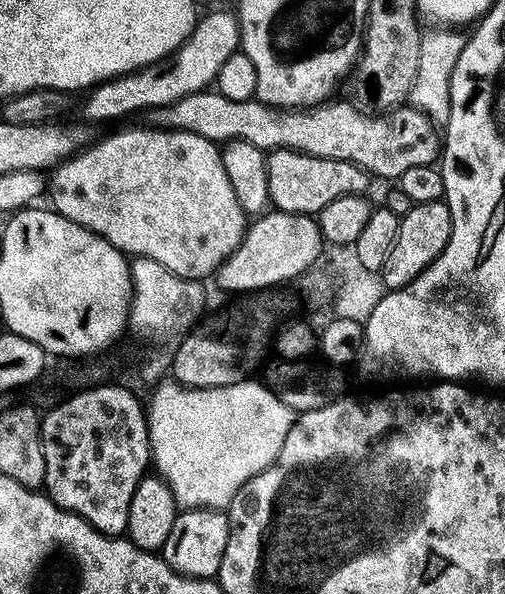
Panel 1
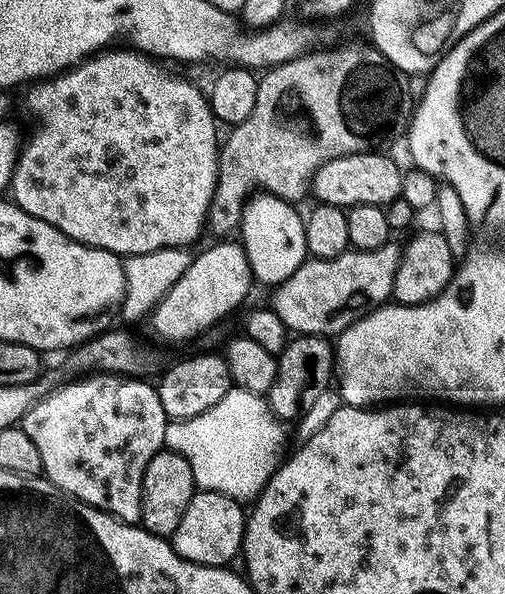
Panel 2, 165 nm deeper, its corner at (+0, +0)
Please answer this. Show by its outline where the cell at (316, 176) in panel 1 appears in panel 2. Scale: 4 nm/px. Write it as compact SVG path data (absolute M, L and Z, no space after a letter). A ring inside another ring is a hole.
M383 151L359 152L326 162L314 174L310 185L311 195L321 204L333 204L345 210L356 204L388 204L400 195L403 184L402 168L399 168Z

